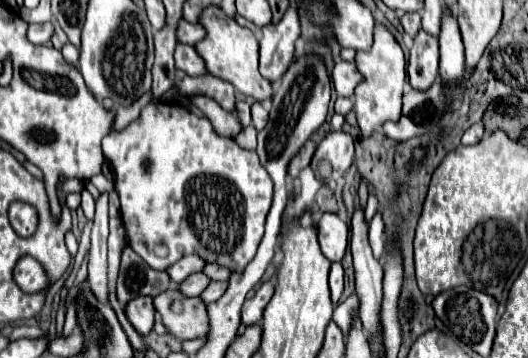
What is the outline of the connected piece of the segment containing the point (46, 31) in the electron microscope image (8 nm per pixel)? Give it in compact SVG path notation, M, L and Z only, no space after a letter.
M45 23L45 25L29 25L29 31L27 31L27 37L33 39L33 43L37 45L43 45L43 43L49 43L49 39L53 37L53 25L51 23Z

